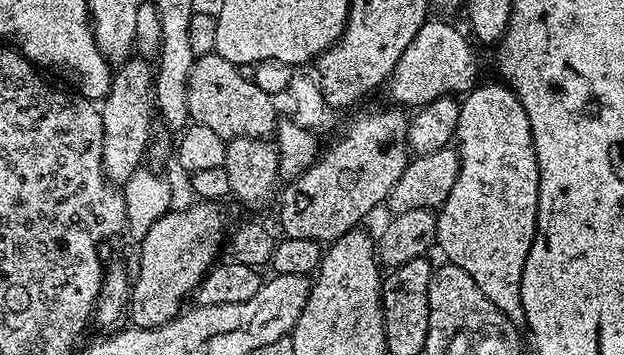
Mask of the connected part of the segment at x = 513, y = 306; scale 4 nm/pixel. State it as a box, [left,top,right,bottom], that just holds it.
[436,82,540,329]

